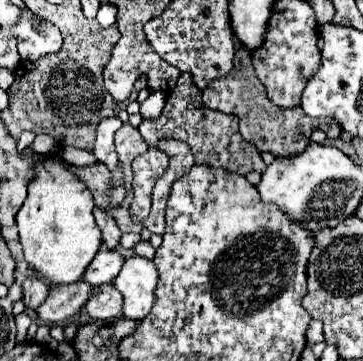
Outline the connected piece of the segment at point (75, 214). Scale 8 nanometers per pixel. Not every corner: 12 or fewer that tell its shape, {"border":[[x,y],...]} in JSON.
{"border":[[57,152],[17,212],[25,260],[81,280],[101,246],[93,196]]}

